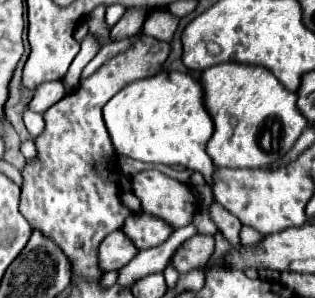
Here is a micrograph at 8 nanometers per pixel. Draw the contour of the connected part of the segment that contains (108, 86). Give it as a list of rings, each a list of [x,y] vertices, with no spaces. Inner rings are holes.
[[[140,34],[132,48],[104,62],[90,78],[80,82],[78,90],[66,94],[42,114],[46,126],[34,138],[38,156],[26,160],[22,168],[20,214],[34,230],[40,230],[62,248],[66,258],[72,260],[72,276],[98,280],[104,274],[98,266],[98,246],[110,232],[120,230],[132,214],[122,204],[120,186],[114,180],[118,174],[118,156],[104,126],[102,108],[130,82],[158,74],[168,54],[170,44]]]

